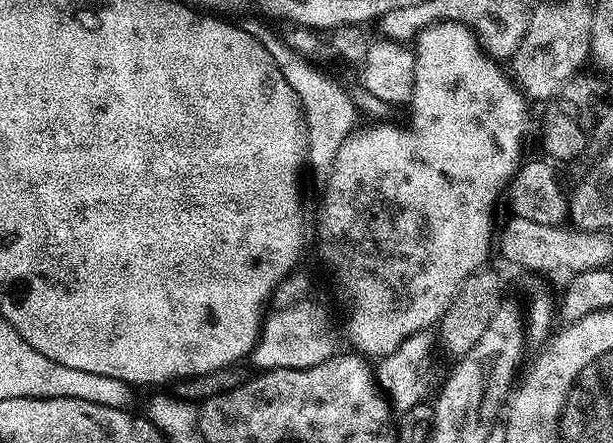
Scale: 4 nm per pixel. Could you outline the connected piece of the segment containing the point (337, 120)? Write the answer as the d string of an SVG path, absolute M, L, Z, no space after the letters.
M246 18L241 19L240 25L244 32L254 34L264 48L268 48L268 56L276 60L276 68L284 72L284 80L292 87L292 92L298 94L298 103L302 105L302 112L306 120L306 137L308 139L308 166L322 176L329 175L337 153L344 144L344 140L354 133L354 104L346 95L345 90L328 75L314 67L315 63L308 58L300 57L291 46L281 37L278 38L261 22L263 19Z

